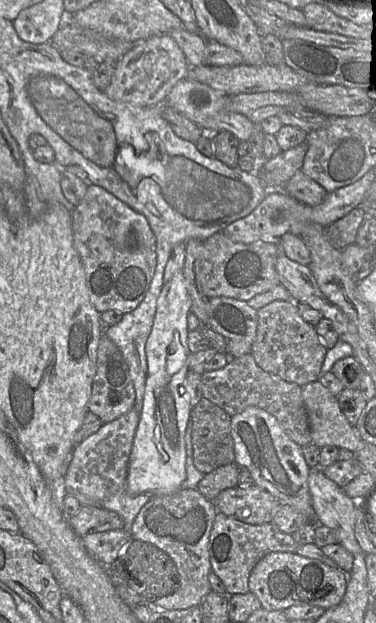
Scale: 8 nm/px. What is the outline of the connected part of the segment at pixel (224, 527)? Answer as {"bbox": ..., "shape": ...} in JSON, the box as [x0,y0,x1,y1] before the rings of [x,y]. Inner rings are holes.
{"bbox":[208,512,298,596],"shape":[[[217,512],[208,543],[211,570],[224,584],[228,596],[246,594],[249,576],[261,558],[271,552],[296,553],[298,546],[292,535],[282,532],[273,523],[251,525]]]}

